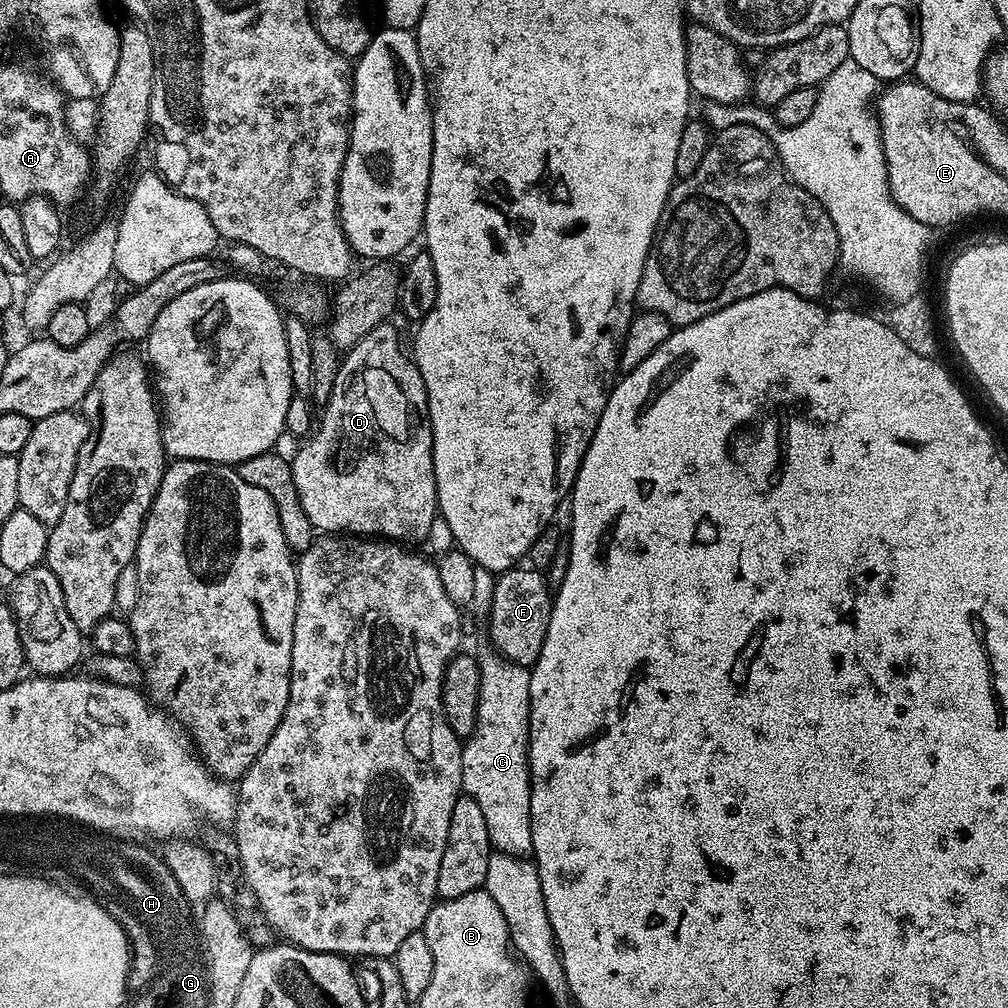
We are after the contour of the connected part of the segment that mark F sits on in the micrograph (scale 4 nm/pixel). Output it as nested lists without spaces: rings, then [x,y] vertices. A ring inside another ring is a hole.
[[[513,566],[496,576],[490,610],[486,613],[491,647],[510,662],[531,666],[546,642],[554,592],[548,588],[545,573],[531,566]]]

